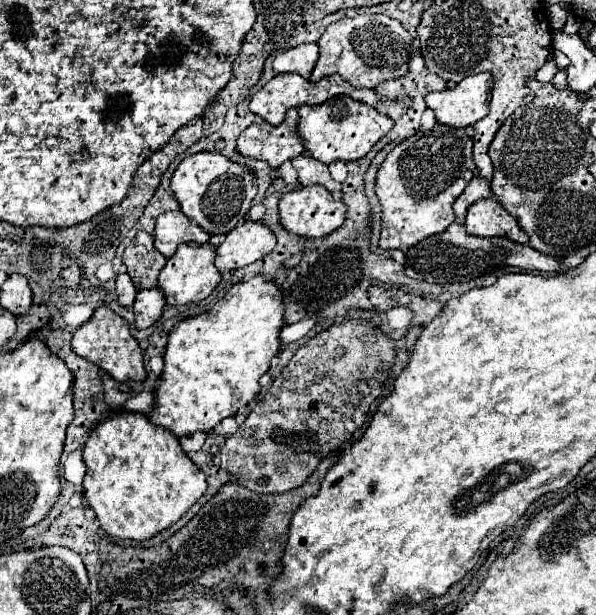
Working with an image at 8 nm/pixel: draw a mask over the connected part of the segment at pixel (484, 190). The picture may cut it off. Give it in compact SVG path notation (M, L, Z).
M475 176L475 178L467 184L467 188L461 192L461 196L457 198L457 202L453 204L457 222L463 222L467 208L469 208L473 202L479 202L479 200L485 198L485 196L491 196L491 184L489 184L487 180L481 180L481 178Z

